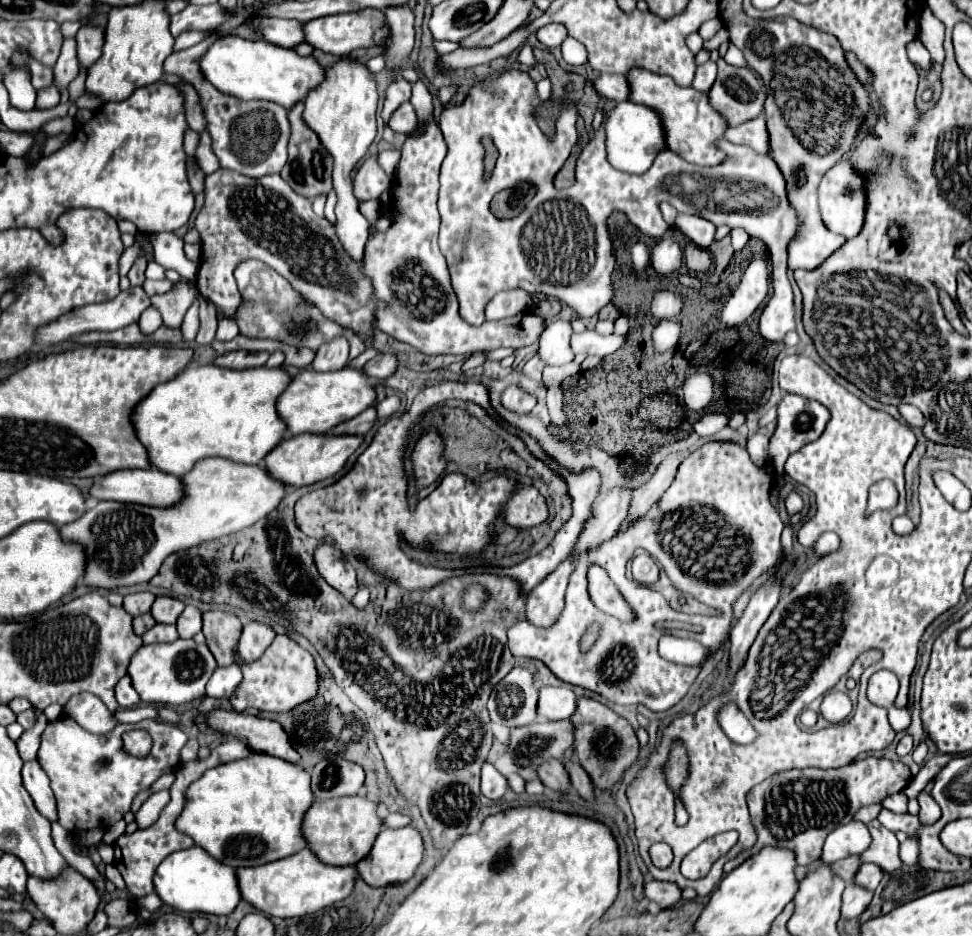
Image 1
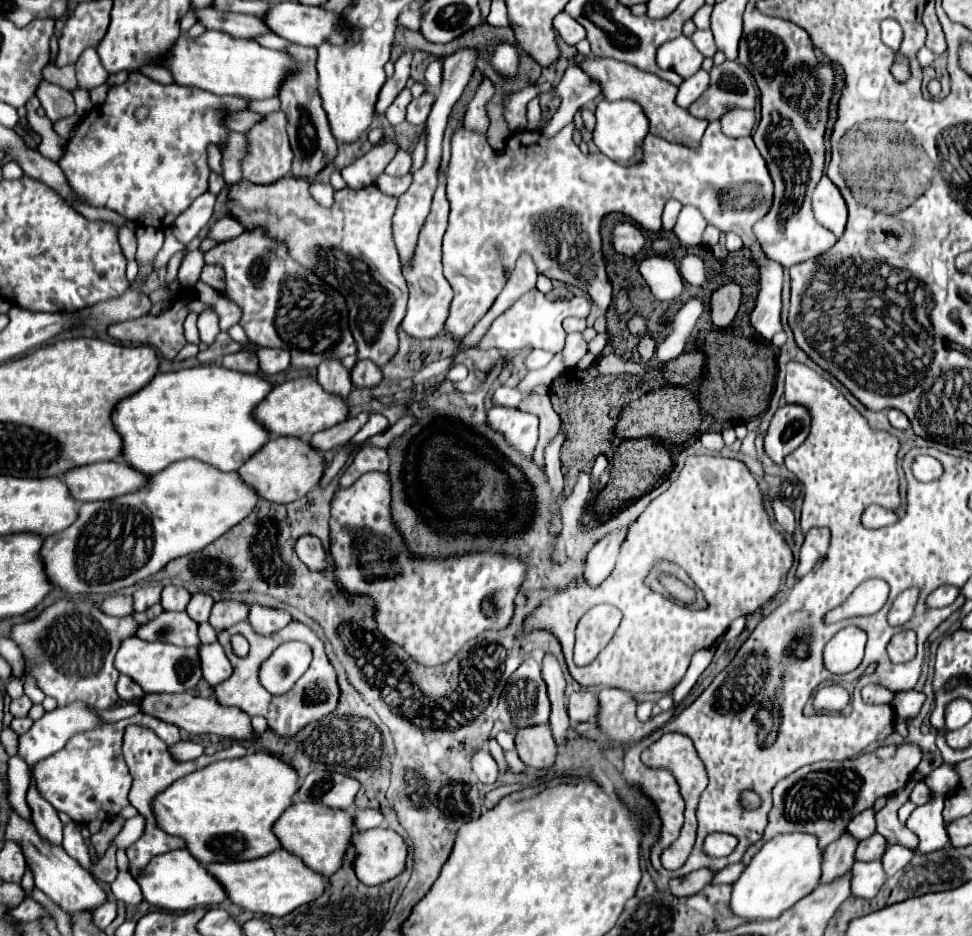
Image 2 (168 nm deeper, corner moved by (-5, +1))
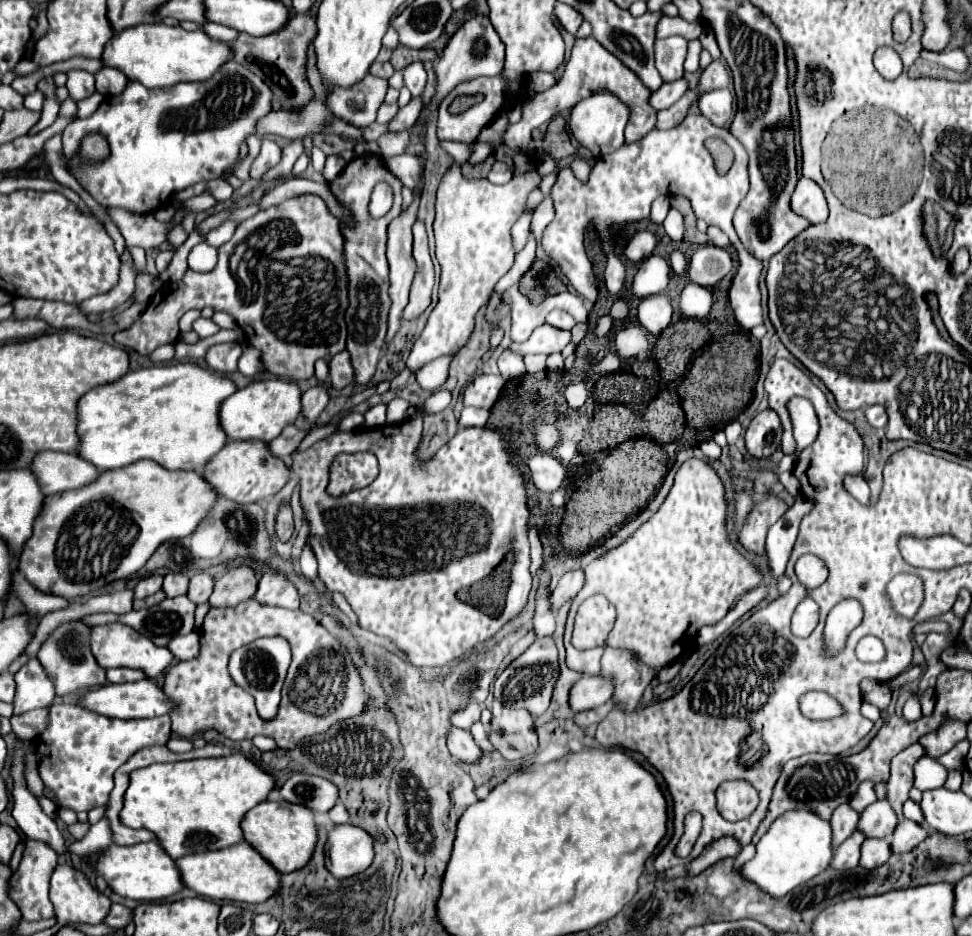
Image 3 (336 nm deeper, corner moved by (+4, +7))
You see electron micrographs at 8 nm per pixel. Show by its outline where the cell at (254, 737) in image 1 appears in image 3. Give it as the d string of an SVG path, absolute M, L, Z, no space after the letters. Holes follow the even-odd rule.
M140 680L132 684L108 684L96 690L90 690L82 696L80 706L86 706L88 710L94 710L98 714L104 714L108 718L154 718L154 716L164 716L174 710L172 698L164 694L162 688L158 688L152 680Z

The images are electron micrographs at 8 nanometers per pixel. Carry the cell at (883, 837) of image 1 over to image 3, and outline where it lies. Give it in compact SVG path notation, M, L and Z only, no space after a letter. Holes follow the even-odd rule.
M912 744L906 750L902 750L898 756L892 758L892 770L890 770L890 780L886 782L886 800L892 806L892 810L898 816L898 822L904 820L902 814L902 804L908 798L908 792L912 788L912 768L922 758L926 752L920 744Z

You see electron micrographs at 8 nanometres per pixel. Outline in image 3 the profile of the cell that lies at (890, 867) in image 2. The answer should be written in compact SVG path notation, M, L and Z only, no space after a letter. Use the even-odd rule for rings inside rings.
M904 820L896 826L892 838L890 838L890 846L892 846L892 854L906 854L910 852L914 846L918 846L924 838L928 836L928 830L918 826L916 822Z

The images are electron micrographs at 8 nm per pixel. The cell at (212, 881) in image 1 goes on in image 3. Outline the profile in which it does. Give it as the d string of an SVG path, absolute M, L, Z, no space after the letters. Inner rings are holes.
M144 842L134 846L112 846L102 856L98 856L96 872L100 872L108 886L130 900L138 902L162 902L176 892L184 890L184 882L180 876L180 870L168 854L164 854L162 846L158 842Z

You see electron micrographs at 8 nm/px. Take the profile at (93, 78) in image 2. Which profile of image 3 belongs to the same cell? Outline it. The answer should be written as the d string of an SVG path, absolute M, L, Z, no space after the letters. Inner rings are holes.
M72 68L72 70L68 70L66 88L70 92L70 98L78 102L78 100L82 100L94 92L94 76L86 70Z

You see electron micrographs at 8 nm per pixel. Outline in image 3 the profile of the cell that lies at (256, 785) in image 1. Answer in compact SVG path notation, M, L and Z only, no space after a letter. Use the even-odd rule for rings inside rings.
M234 752L230 756L222 756L222 758L200 758L200 760L186 760L186 762L170 762L170 764L152 764L148 768L140 768L136 770L132 776L130 776L130 788L126 790L126 796L124 796L124 808L120 812L120 818L126 826L132 826L132 828L146 828L150 832L154 832L158 836L158 842L160 846L168 852L168 856L172 856L174 860L176 858L182 858L186 854L198 854L198 852L210 852L210 850L222 850L222 848L228 848L228 846L234 846L238 842L244 842L244 832L242 832L242 818L248 810L252 810L254 806L258 806L260 802L266 802L268 800L268 794L274 790L276 786L276 780L266 774L258 764L254 764L250 758L246 758L242 752Z

